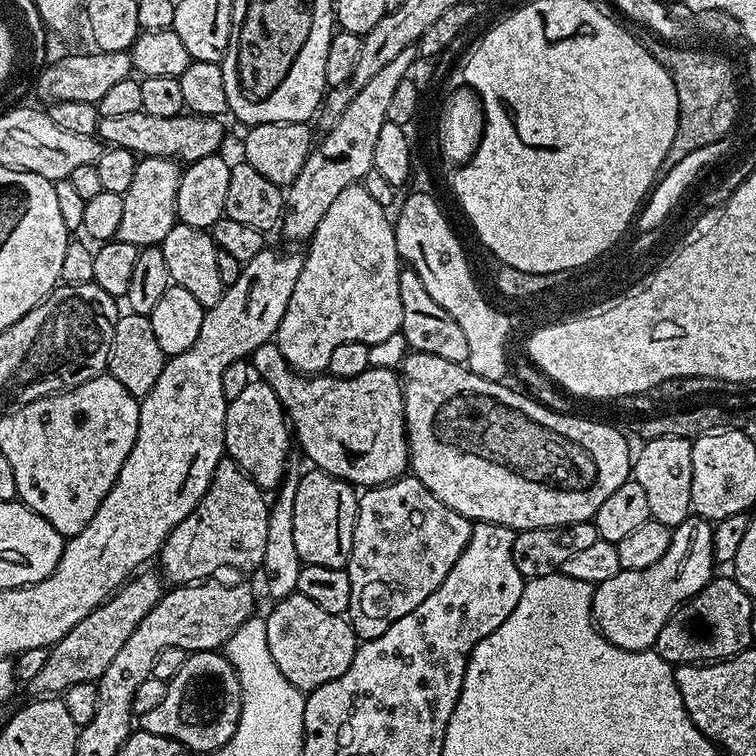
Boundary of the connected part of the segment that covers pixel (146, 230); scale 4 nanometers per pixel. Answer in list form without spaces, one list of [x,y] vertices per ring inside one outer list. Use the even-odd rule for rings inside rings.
[[[146,156],[136,161],[134,182],[130,182],[130,190],[122,195],[122,222],[116,231],[116,239],[130,242],[137,248],[158,246],[170,234],[176,225],[176,198],[180,181],[181,165],[167,156]]]

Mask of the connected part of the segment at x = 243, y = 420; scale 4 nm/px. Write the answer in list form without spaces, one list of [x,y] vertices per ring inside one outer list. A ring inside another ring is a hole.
[[[253,379],[252,384],[246,386],[242,394],[238,394],[238,398],[228,401],[224,423],[224,451],[227,459],[234,461],[259,488],[275,490],[283,484],[285,475],[289,471],[288,451],[291,448],[294,448],[294,440],[290,435],[288,418],[278,394],[274,394],[274,390],[266,381]]]

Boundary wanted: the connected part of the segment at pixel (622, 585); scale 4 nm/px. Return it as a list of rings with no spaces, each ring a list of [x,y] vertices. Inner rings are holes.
[[[689,514],[680,525],[672,529],[670,546],[666,546],[666,554],[662,554],[662,558],[658,558],[654,566],[646,566],[646,570],[622,570],[614,574],[614,578],[606,578],[606,582],[595,585],[592,594],[592,619],[611,644],[631,652],[651,649],[672,611],[707,586],[714,576],[712,529],[713,525],[709,521],[703,520],[701,516]]]

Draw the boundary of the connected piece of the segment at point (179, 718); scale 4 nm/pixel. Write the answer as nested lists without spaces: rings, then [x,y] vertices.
[[[223,651],[189,654],[182,670],[167,685],[162,702],[139,717],[138,724],[143,731],[177,740],[192,754],[209,754],[230,742],[238,728],[243,702],[239,674]]]

